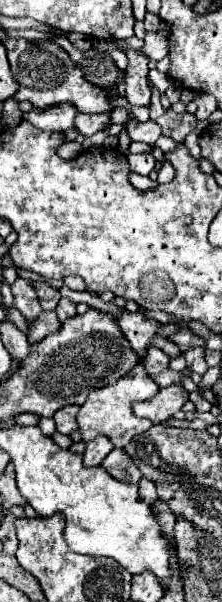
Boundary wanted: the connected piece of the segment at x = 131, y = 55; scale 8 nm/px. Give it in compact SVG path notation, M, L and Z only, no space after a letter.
M132 48L124 50L128 58L128 68L124 70L126 100L130 106L150 108L150 80L148 80L148 58Z

